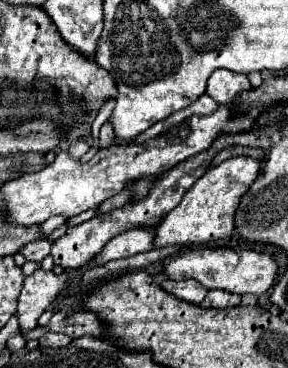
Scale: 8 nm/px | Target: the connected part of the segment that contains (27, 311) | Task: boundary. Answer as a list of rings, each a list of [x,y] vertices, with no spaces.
[[[41,268],[35,274],[27,276],[17,308],[21,330],[33,330],[41,312],[49,308],[49,304],[61,290],[67,288],[67,284],[67,274],[57,276],[53,272],[43,272]]]

